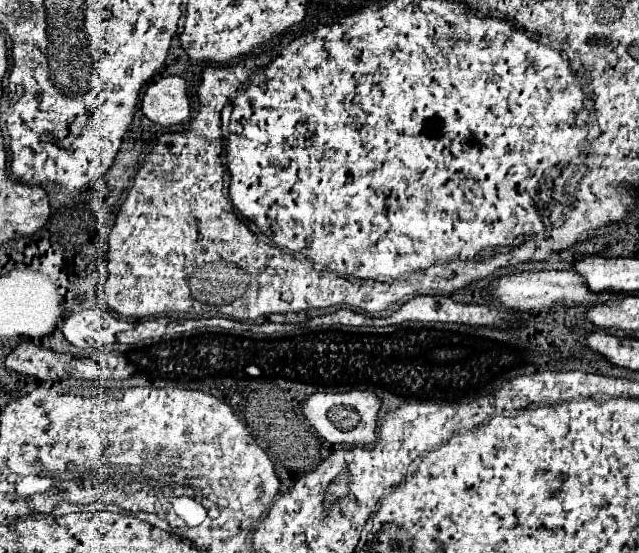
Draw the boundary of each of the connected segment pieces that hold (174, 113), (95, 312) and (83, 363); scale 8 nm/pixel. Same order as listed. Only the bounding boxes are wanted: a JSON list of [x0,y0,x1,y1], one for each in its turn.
[[142,76,190,126],[64,306,126,348],[6,342,102,380]]

